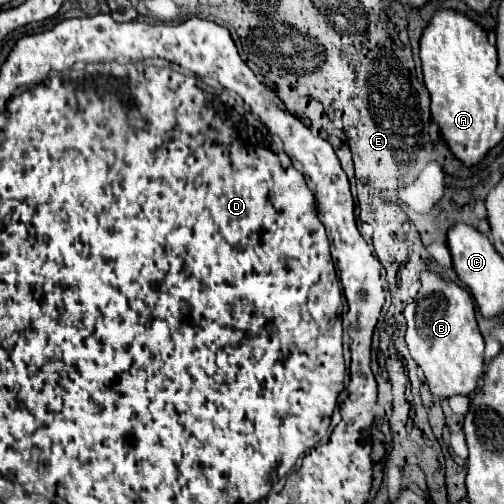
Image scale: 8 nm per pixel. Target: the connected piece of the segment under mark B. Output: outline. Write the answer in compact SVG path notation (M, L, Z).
M430 270L422 272L420 284L418 296L404 310L410 354L422 368L430 392L436 398L450 398L456 394L468 396L476 390L476 382L484 366L484 338L476 324L472 296L456 282L444 280L440 274Z

